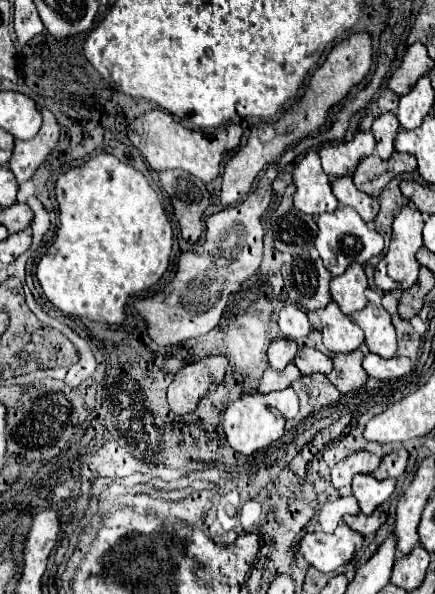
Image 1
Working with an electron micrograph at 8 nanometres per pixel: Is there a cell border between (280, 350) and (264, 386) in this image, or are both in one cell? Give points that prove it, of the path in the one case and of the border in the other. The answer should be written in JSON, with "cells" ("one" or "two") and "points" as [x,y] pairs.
{"cells":"two","points":[[268,367],[281,371],[287,367],[287,364],[290,364],[293,361]]}

